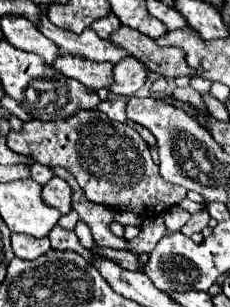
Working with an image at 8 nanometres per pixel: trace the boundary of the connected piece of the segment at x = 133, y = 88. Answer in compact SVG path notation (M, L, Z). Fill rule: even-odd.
M124 59L114 65L114 83L108 87L114 95L130 97L146 83L146 67L138 59Z

